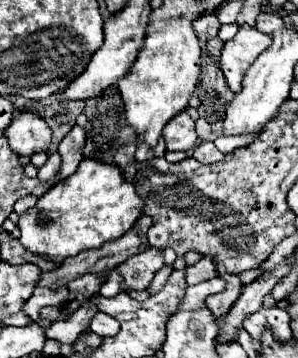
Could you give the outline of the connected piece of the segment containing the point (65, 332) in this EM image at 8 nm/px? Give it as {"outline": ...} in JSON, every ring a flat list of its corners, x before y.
{"outline":[[86,300,80,310,74,312,72,318,68,320,58,320,50,328,46,329,46,337,58,342,74,342,88,326,94,314,98,312,98,306,94,300]]}

